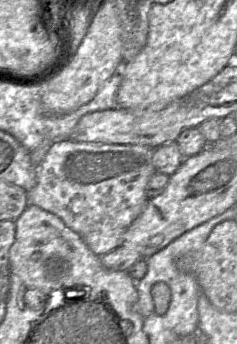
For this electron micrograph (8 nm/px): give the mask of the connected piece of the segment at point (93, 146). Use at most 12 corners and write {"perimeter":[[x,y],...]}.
{"perimeter":[[54,143],[28,205],[97,256],[123,244],[156,173],[144,145]]}

